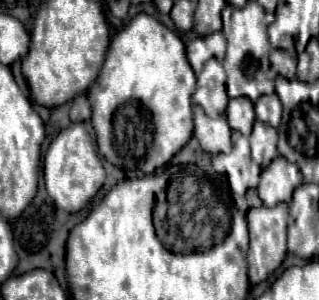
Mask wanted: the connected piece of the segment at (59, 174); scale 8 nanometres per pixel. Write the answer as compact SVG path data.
M72 123L70 127L62 129L50 143L44 155L44 181L46 191L54 199L56 207L76 213L80 211L104 185L104 167L96 155L96 149L90 141L90 135L82 123Z

